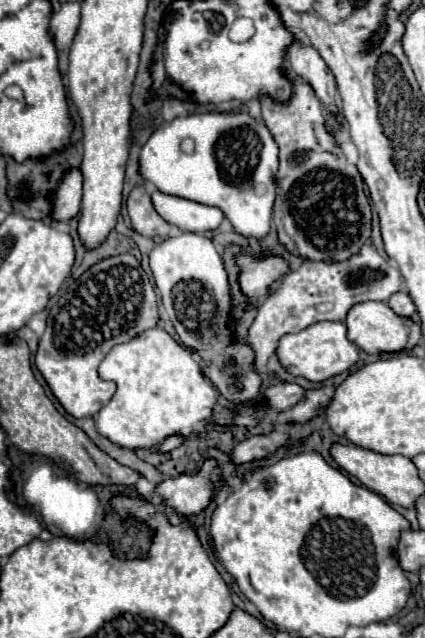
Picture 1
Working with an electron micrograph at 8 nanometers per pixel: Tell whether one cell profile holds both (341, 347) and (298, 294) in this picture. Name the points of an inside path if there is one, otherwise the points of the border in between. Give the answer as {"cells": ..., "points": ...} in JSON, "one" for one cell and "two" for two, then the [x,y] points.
{"cells":"two","points":[[276,355],[280,338],[286,334],[301,332],[310,324],[324,320],[345,322]]}

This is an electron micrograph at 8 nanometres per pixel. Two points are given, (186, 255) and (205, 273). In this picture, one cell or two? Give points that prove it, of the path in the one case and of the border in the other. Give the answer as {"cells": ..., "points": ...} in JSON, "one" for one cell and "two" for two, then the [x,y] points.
{"cells":"one","points":[[195,263]]}

